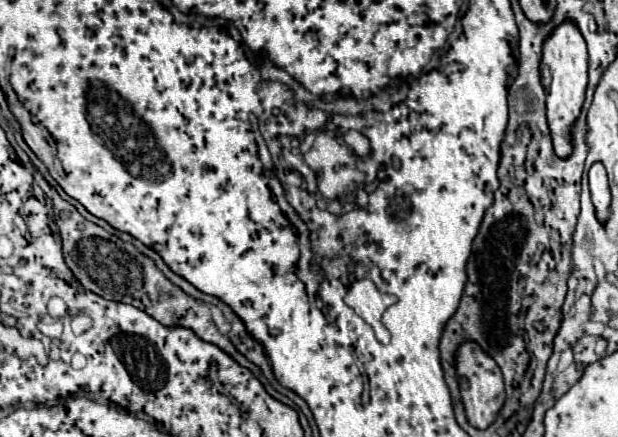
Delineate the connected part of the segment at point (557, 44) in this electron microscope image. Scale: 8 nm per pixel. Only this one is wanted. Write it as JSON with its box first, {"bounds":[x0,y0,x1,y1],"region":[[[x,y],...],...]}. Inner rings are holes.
{"bounds":[540,21,588,159],"region":[[[564,21],[544,43],[544,55],[540,63],[542,85],[546,89],[546,109],[548,109],[548,127],[552,135],[554,153],[560,159],[568,159],[574,153],[572,145],[572,127],[580,117],[586,85],[588,85],[588,51],[578,27],[570,21]]]}

